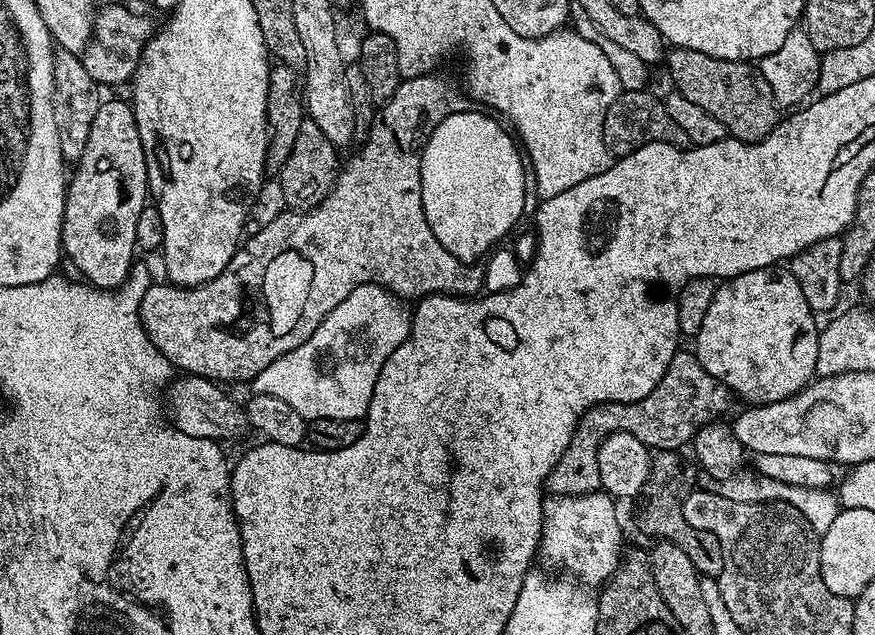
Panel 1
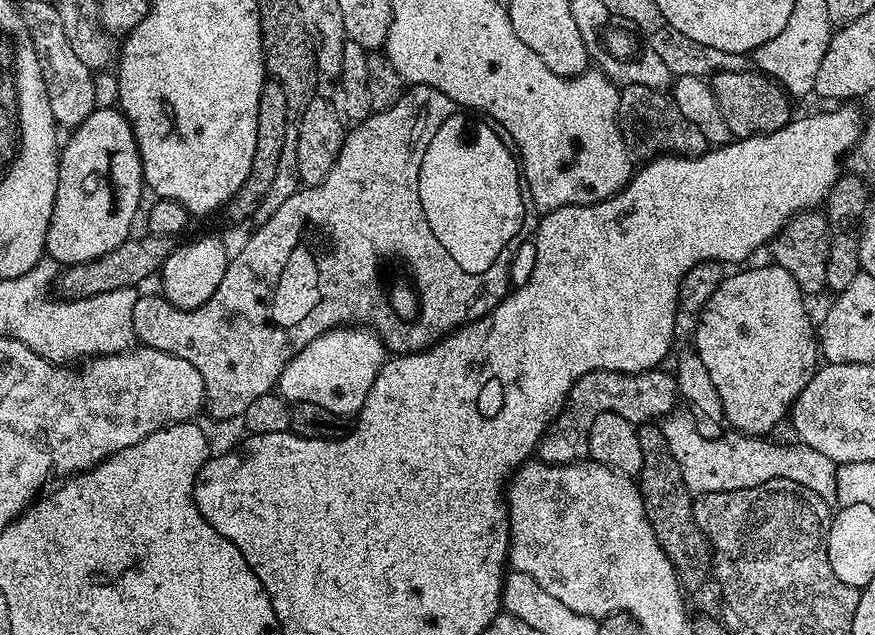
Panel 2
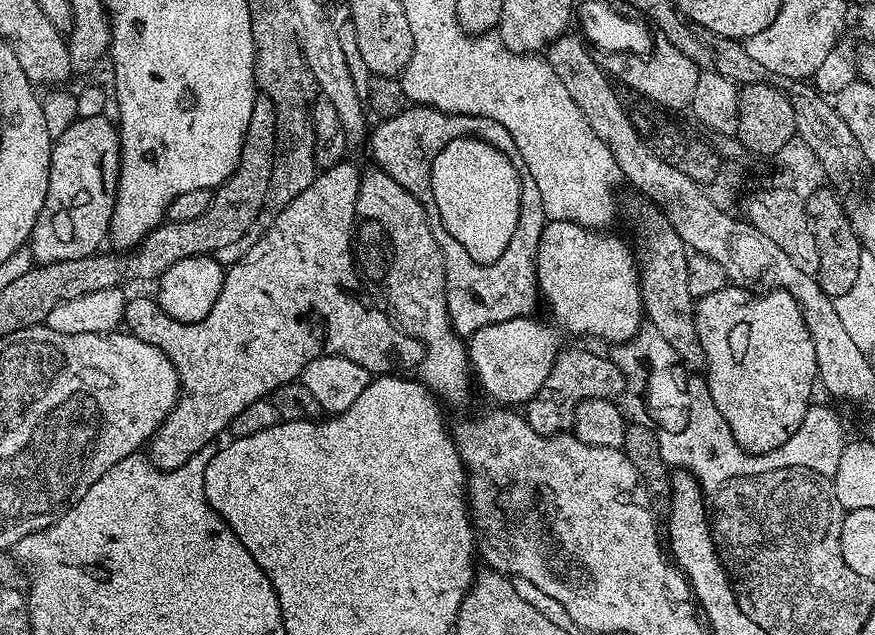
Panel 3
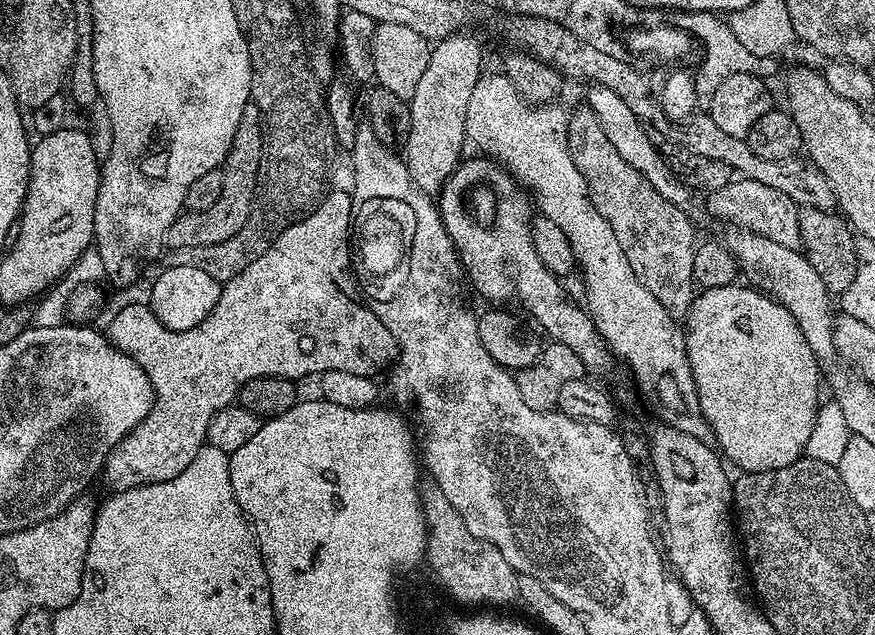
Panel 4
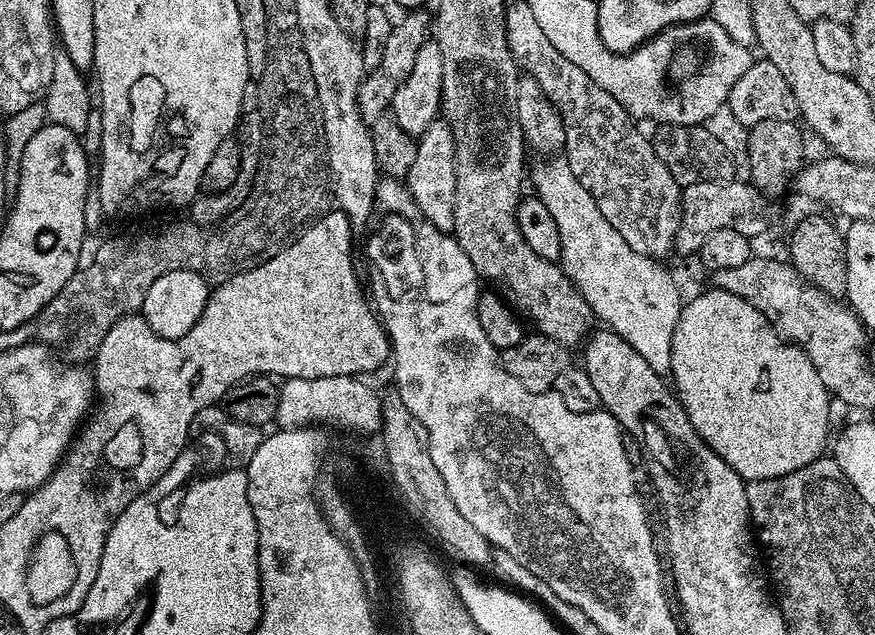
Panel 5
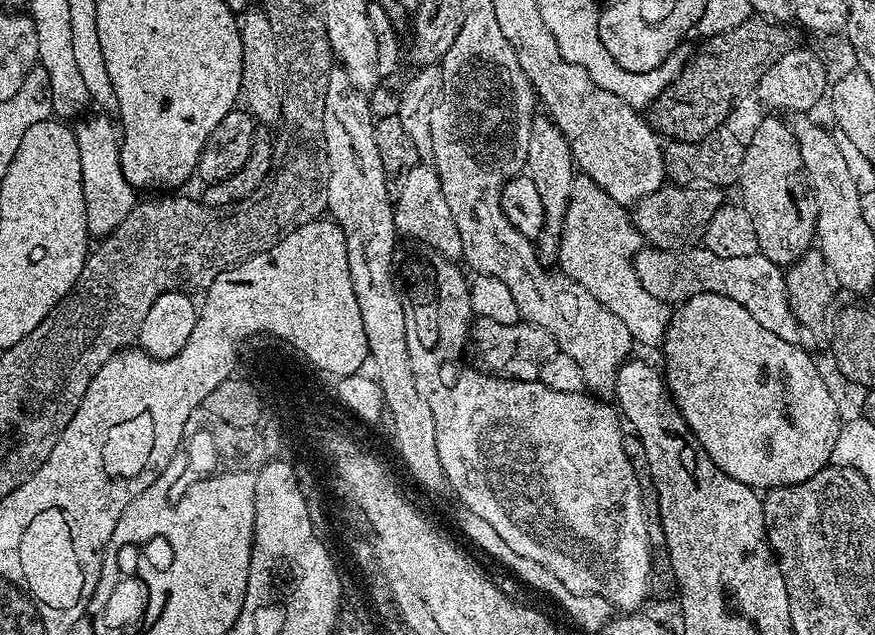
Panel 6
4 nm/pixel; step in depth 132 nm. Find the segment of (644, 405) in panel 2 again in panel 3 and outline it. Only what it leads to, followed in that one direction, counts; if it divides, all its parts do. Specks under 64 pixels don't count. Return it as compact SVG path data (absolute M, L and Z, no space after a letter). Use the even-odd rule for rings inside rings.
M565 347L552 363L542 390L530 398L522 415L524 421L543 436L558 436L567 433L574 422L574 410L586 398L616 400L624 394L624 375L622 370L607 355L599 356L588 348Z

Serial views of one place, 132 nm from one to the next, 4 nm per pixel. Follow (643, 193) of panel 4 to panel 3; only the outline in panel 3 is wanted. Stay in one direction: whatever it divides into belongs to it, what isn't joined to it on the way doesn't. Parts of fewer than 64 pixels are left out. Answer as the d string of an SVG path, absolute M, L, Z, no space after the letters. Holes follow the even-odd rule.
M644 202L636 212L636 236L640 239L640 248L638 244L640 293L647 323L654 330L658 330L662 338L666 338L666 342L672 347L674 354L678 354L680 364L685 369L703 369L704 351L696 329L696 305L686 282L689 257L686 245L661 209L651 202Z

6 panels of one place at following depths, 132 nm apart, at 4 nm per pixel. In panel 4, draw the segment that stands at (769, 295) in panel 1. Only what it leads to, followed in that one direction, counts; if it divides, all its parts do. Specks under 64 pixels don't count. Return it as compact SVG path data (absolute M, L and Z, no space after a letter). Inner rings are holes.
M734 283L730 286L706 288L693 299L692 306L688 309L686 317L688 328L686 327L684 332L684 345L686 346L686 354L690 362L690 370L694 374L694 386L698 390L700 409L710 426L712 438L719 455L733 469L735 469L734 467L740 468L736 470L741 473L778 470L782 466L790 466L807 453L810 433L814 431L814 422L816 421L816 416L820 413L820 405L822 403L822 397L820 397L820 388L822 392L822 365L816 361L814 350L810 350L810 342L806 342L806 338L802 334L794 314L790 314L790 310L786 310L786 306L782 306L772 297L765 296L763 292L751 286L740 287L739 283Z

